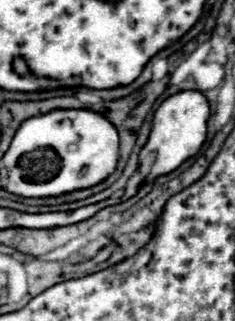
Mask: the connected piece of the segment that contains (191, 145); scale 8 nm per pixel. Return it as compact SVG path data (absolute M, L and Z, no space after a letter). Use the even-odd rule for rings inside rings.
M180 91L180 93L170 95L168 99L164 99L162 105L154 113L154 121L152 121L152 131L150 131L150 137L148 137L148 143L142 147L144 153L150 153L150 151L156 153L156 159L154 159L154 163L150 165L148 171L146 171L146 167L138 169L128 179L128 185L126 185L126 191L124 191L122 199L130 199L132 195L136 195L136 191L140 189L142 183L154 181L156 177L178 169L186 159L194 157L200 151L200 147L202 147L202 143L206 139L208 115L210 115L210 107L208 107L206 97L200 91Z

